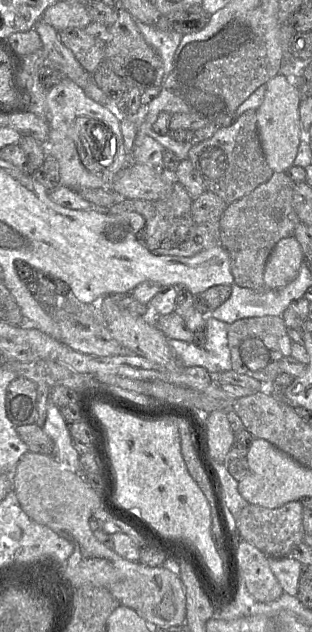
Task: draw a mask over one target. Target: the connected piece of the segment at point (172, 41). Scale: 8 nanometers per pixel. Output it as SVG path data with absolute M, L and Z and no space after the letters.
M137 22L137 26L146 43L159 55L165 79L172 71L173 58L183 35L176 31L159 30L141 22Z

